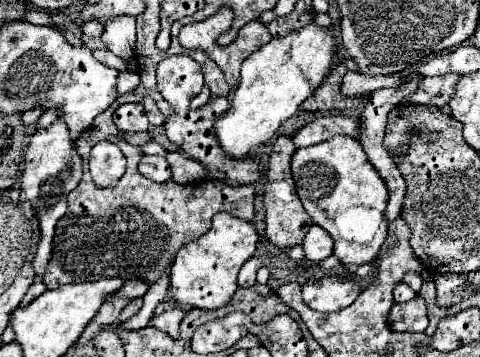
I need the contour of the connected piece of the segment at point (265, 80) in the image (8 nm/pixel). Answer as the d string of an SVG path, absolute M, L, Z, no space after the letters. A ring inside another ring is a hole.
M315 22L283 38L271 38L253 52L241 66L241 78L229 110L215 120L215 136L221 150L231 158L241 160L249 156L249 152L265 146L277 134L279 126L299 110L307 94L311 96L319 86L329 72L335 52L335 38L329 28L321 28Z

